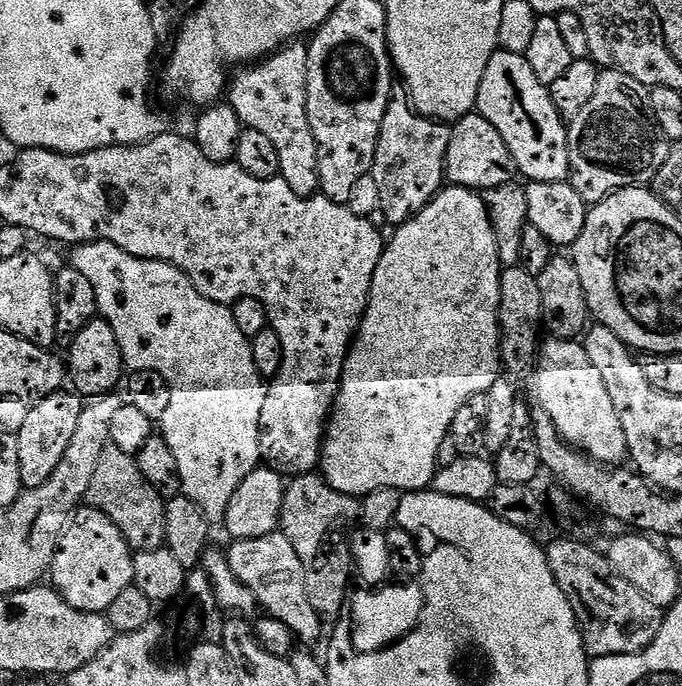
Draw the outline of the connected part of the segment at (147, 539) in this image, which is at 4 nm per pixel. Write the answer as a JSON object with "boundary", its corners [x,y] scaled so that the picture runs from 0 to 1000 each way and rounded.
{"boundary":[[[163,646],[155,656],[150,656],[144,685],[138,698],[132,701],[126,735],[128,739],[141,741],[150,749],[155,749],[170,762],[195,806],[242,797],[242,733],[242,724],[236,723],[208,691],[198,665],[185,662],[185,656],[173,656],[173,650]]]}

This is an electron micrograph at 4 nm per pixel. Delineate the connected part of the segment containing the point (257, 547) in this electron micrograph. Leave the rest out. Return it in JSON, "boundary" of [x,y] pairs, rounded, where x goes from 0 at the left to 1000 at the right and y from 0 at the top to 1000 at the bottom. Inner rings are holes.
{"boundary":[[[406,773],[384,784],[342,789],[331,802],[337,828],[346,841],[375,869],[386,891],[408,901],[440,934],[460,936],[472,924],[474,899],[455,879],[449,834],[430,792]]]}

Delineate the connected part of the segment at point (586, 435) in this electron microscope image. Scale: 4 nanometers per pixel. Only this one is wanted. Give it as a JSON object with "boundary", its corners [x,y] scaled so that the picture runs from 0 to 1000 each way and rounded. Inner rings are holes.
{"boundary":[[[804,493],[796,497],[789,535],[783,544],[786,554],[784,582],[812,609],[812,621],[826,633],[828,641],[842,653],[868,665],[887,679],[909,679],[921,665],[918,633],[900,598],[894,569],[883,557],[883,545],[865,528],[855,500],[845,496],[817,496]]]}

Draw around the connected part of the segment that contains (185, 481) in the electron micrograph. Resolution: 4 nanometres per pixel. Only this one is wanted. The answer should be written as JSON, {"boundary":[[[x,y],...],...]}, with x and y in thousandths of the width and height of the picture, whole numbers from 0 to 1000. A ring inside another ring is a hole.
{"boundary":[[[136,350],[132,356],[107,360],[104,367],[104,389],[113,391],[122,402],[132,405],[132,411],[141,418],[141,445],[145,459],[161,469],[161,475],[179,504],[183,532],[194,539],[227,536],[246,552],[249,593],[245,595],[240,608],[232,614],[232,624],[242,644],[249,650],[249,656],[255,656],[255,668],[261,668],[261,685],[267,691],[268,722],[279,724],[284,732],[290,732],[290,738],[296,738],[296,743],[304,749],[306,759],[327,759],[331,738],[337,738],[337,726],[343,726],[343,714],[349,714],[349,708],[355,708],[361,691],[374,685],[384,671],[381,663],[381,617],[384,615],[384,592],[393,579],[393,560],[389,550],[381,547],[372,525],[367,491],[349,475],[336,445],[317,443],[308,434],[298,431],[282,415],[280,405],[268,394],[258,391],[254,385],[245,385],[242,379],[210,379],[163,356],[158,350]]]}

